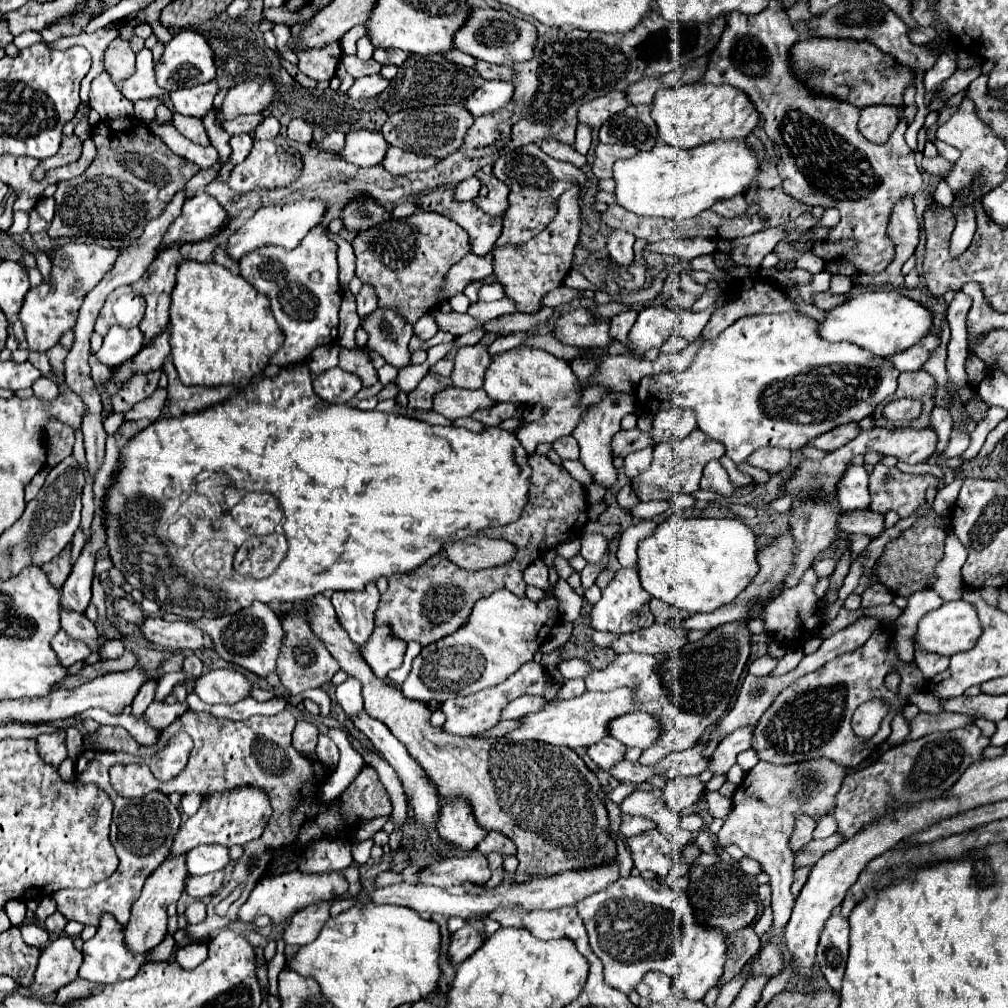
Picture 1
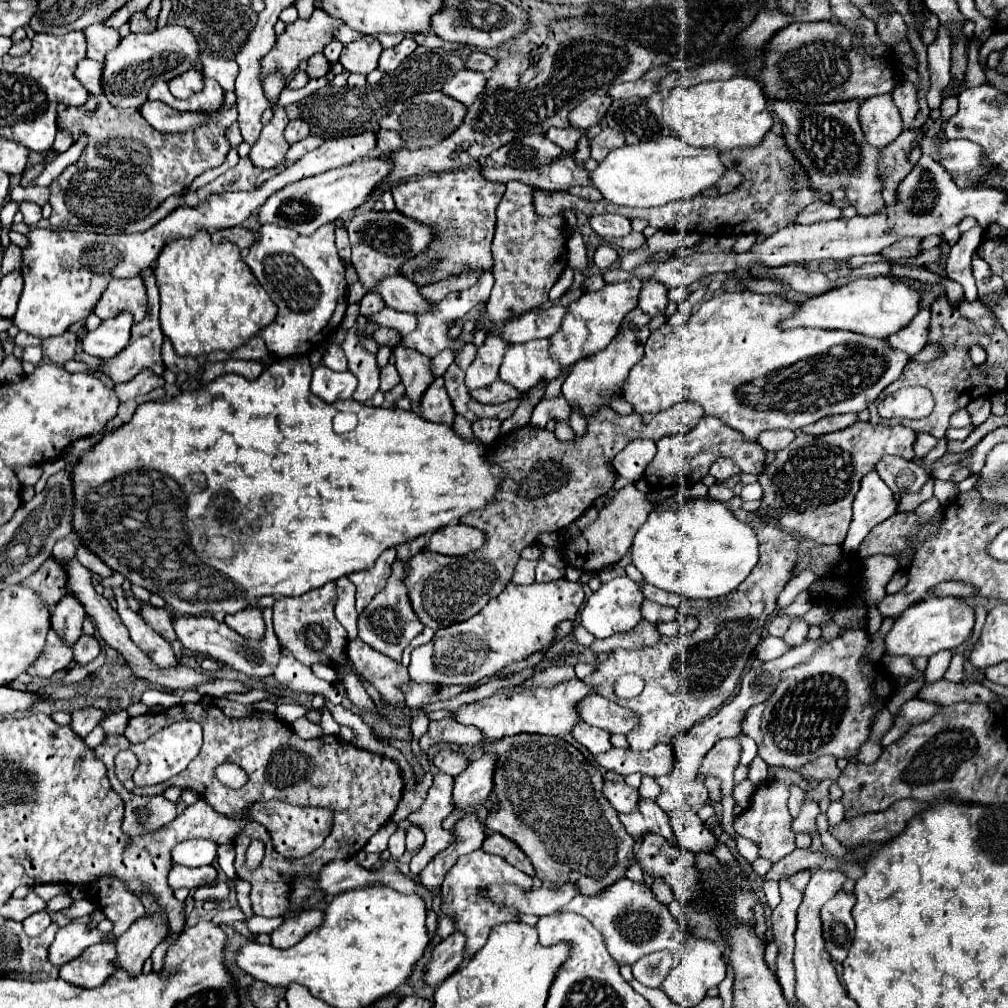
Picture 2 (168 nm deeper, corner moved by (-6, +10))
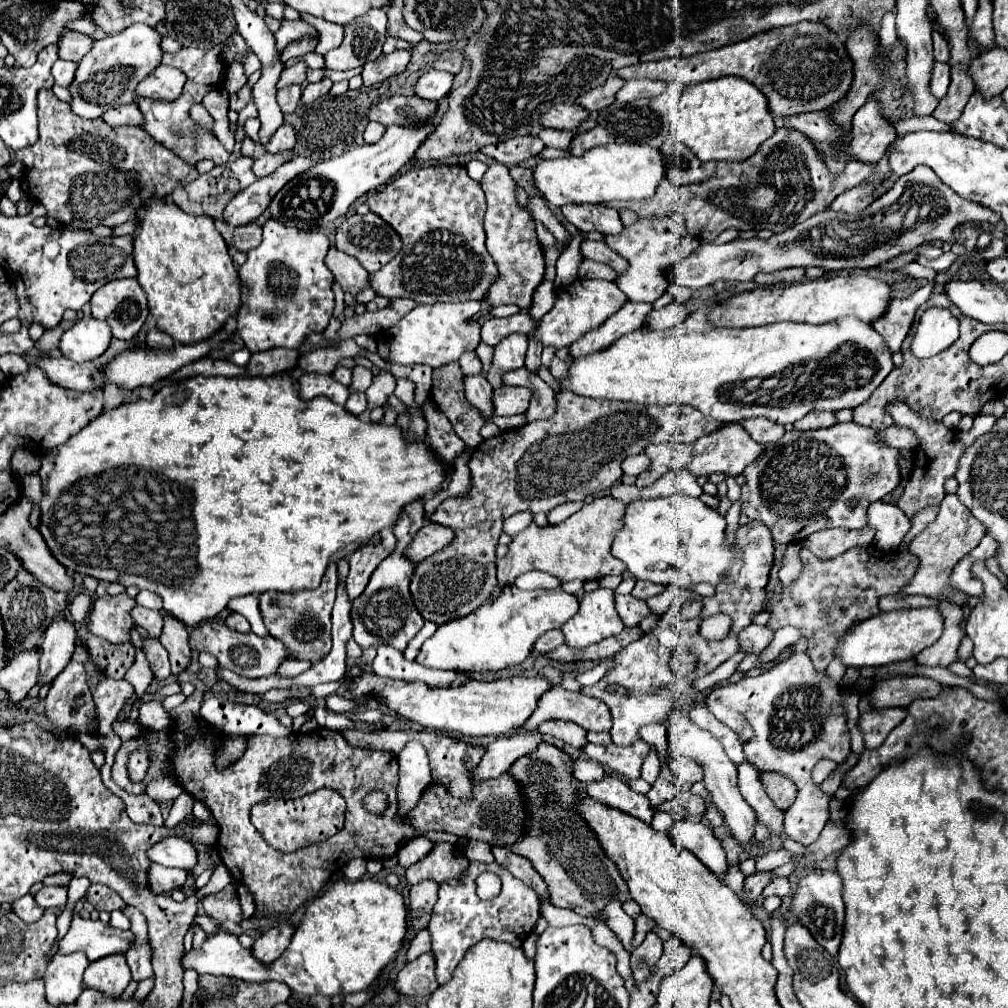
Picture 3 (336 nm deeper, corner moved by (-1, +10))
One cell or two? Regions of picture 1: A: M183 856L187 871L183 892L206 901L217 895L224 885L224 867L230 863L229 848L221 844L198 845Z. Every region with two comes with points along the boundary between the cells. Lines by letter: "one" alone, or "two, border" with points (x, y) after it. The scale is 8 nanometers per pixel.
A: two, border (222, 871), (217, 870), (201, 875), (187, 875)

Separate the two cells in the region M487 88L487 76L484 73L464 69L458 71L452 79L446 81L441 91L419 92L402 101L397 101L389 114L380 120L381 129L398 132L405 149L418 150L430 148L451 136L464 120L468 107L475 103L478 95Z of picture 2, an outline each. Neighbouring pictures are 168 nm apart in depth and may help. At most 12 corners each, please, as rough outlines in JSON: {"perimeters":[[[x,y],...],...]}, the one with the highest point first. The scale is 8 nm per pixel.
{"perimeters":[[[464,69],[441,92],[469,107],[483,95],[487,76]],[[445,92],[397,101],[380,120],[405,149],[451,136],[468,107]]]}

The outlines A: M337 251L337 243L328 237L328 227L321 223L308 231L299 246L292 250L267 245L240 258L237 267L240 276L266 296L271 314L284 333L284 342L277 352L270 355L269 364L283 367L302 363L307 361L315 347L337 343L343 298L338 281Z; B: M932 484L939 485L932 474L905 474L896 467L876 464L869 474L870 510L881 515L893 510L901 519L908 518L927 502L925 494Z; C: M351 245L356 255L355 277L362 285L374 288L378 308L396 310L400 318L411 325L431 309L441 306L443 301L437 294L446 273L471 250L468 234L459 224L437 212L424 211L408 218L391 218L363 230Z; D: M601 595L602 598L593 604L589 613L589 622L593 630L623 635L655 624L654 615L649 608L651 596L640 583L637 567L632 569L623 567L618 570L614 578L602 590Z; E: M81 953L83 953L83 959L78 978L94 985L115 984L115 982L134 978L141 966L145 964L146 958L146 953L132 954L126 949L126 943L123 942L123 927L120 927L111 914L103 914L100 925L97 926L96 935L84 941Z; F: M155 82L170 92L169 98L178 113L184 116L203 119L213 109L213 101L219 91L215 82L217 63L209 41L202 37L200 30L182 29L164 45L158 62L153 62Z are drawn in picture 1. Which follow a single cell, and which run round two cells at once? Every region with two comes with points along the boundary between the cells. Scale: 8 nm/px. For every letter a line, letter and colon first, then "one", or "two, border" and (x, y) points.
A: one
B: one
C: one
D: one
E: one
F: two, border (214, 81), (206, 81), (189, 87), (179, 87), (170, 92)

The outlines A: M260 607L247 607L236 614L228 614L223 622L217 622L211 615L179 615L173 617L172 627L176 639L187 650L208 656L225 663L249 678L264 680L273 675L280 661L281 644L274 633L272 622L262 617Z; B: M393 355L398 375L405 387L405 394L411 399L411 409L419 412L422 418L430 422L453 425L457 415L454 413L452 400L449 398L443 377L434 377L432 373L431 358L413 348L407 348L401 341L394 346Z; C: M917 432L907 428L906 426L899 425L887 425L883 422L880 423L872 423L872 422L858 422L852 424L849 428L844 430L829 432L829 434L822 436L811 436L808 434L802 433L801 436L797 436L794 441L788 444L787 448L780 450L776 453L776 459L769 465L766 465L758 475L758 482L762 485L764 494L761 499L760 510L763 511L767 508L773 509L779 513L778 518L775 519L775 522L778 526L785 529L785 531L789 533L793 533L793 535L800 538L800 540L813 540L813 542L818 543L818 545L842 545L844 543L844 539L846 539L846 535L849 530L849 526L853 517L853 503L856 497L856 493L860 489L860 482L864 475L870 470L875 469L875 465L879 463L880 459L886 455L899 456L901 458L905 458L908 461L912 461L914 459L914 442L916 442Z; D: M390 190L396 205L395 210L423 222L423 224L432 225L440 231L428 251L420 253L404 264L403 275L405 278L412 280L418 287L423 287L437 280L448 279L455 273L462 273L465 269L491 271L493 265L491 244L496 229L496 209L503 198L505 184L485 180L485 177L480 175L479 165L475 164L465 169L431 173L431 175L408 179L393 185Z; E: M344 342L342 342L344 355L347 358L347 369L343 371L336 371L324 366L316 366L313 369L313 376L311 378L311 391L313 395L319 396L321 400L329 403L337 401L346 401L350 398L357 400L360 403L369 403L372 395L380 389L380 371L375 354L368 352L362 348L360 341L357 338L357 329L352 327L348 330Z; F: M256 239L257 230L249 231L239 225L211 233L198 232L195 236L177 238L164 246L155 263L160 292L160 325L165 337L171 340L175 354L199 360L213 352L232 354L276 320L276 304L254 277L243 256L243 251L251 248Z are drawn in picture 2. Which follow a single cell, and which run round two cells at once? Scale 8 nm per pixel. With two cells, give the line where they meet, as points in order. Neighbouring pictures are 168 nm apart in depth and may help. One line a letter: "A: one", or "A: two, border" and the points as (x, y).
A: two, border (223, 622), (242, 636), (253, 640), (263, 637), (267, 622)
B: two, border (435, 377), (419, 399), (419, 411)
C: one
D: one
E: two, border (346, 369), (349, 369), (357, 378), (357, 385), (352, 397)
F: two, border (211, 233), (210, 240), (212, 242), (227, 241), (243, 250)

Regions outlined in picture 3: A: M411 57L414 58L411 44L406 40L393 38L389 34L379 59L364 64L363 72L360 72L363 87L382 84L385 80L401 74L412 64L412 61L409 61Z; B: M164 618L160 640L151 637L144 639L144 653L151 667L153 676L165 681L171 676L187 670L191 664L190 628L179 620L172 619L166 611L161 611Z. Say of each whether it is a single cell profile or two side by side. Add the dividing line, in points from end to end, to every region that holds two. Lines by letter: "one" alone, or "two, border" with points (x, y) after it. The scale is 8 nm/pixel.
A: two, border (411, 52), (406, 49), (398, 49), (382, 55)
B: two, border (160, 640), (159, 642), (167, 652), (170, 673), (172, 675)

